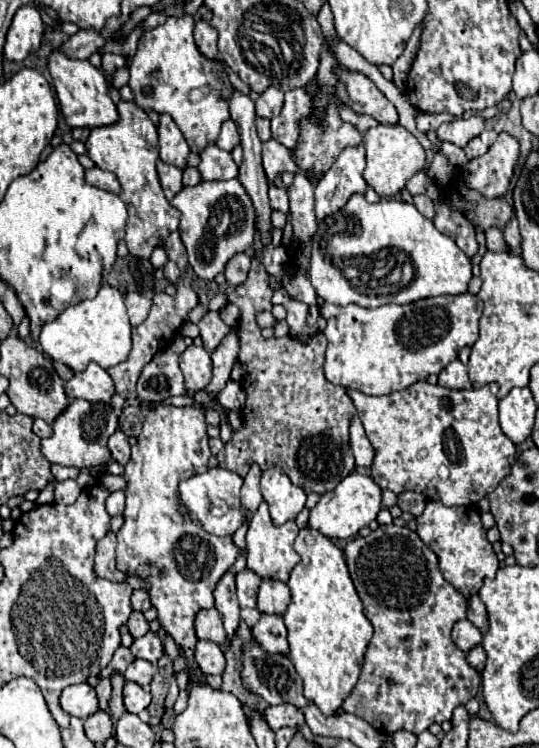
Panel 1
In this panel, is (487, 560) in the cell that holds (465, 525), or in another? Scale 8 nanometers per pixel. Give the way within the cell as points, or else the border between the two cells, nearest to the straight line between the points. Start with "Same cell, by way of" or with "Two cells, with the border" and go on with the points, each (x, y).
Same cell, by way of (470, 542)

